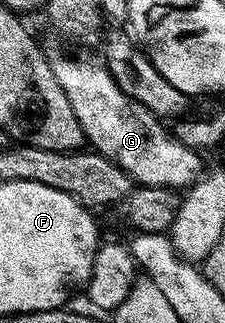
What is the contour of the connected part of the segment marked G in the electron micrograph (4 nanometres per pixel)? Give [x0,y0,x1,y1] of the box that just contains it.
[50,56,202,192]

